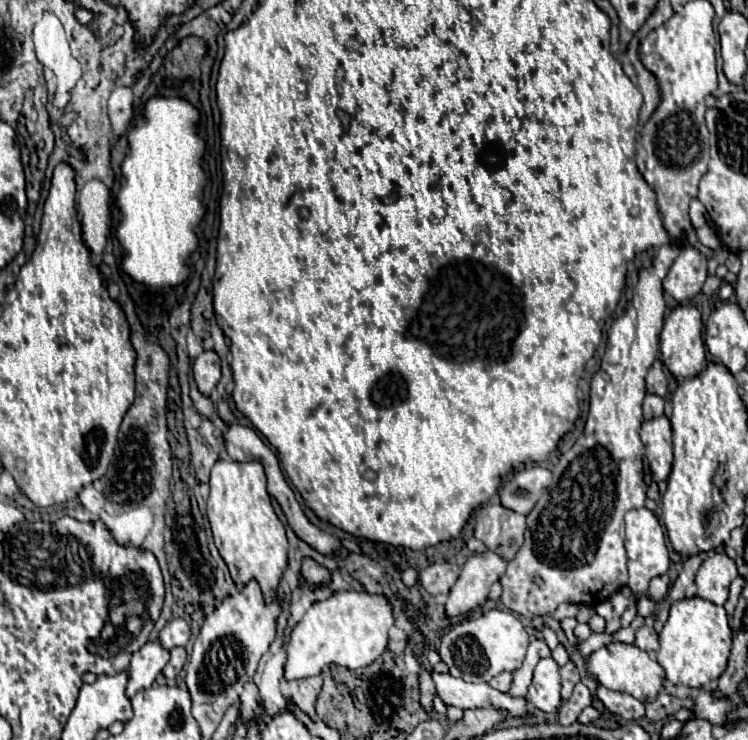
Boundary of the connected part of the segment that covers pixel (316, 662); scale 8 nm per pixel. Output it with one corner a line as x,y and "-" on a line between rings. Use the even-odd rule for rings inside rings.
342,591
326,601
318,601
294,625
286,641
284,679
290,681
318,675
330,663
348,669
366,667
386,649
388,629
392,625
392,607
382,595
370,595
366,591

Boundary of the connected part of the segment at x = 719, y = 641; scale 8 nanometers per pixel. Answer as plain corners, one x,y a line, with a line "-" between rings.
700,597
680,599
672,603
670,617
660,633
658,649
658,663
664,667
666,679
670,679
674,685
700,689
724,673
730,649
732,631
728,627
728,614
724,607
718,607

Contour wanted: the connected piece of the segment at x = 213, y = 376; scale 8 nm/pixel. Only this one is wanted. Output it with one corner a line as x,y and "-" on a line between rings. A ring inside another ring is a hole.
202,351
196,359
194,359
194,381
200,389
200,393
210,395
216,387
216,383
220,381
220,357
216,355
216,351

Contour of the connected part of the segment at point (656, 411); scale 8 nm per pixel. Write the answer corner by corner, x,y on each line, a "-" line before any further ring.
646,395
644,399
644,421
660,417
664,413
664,399
658,395

